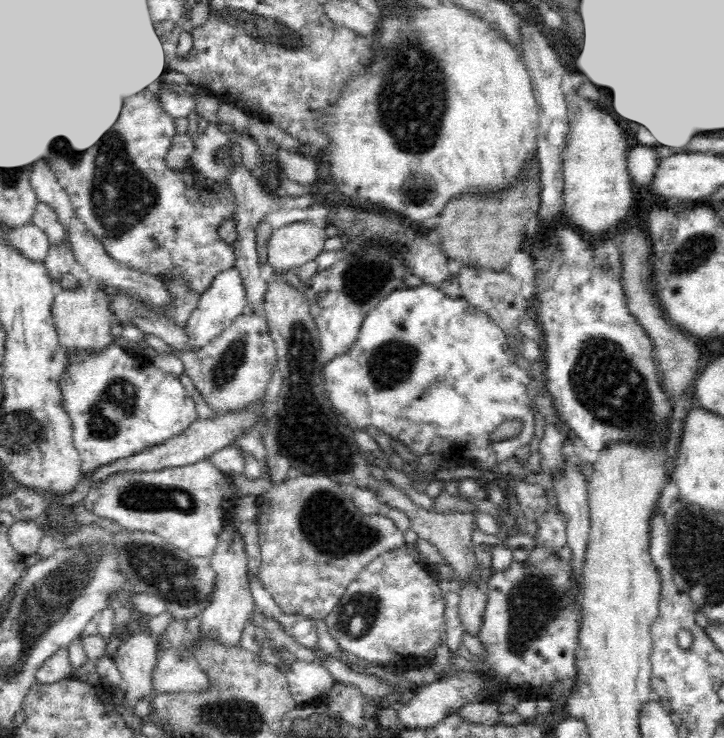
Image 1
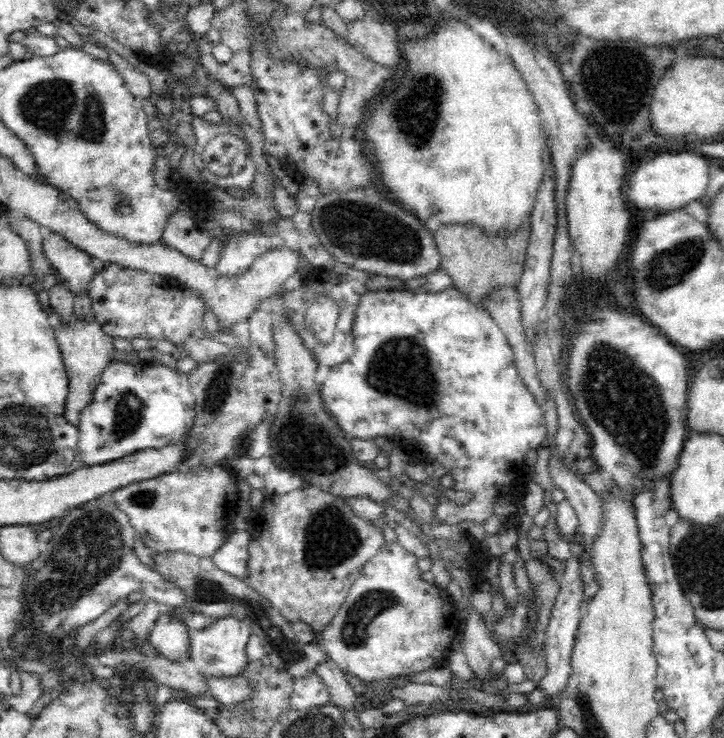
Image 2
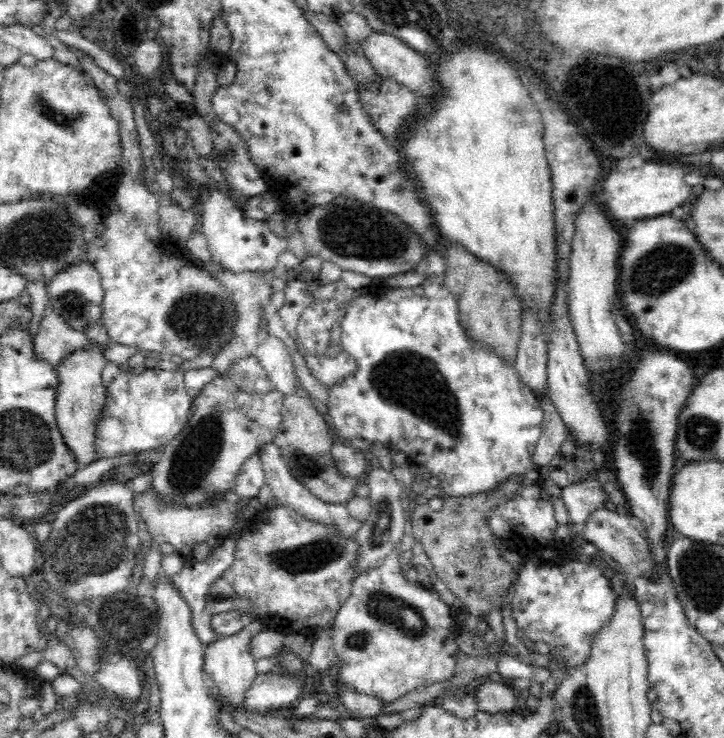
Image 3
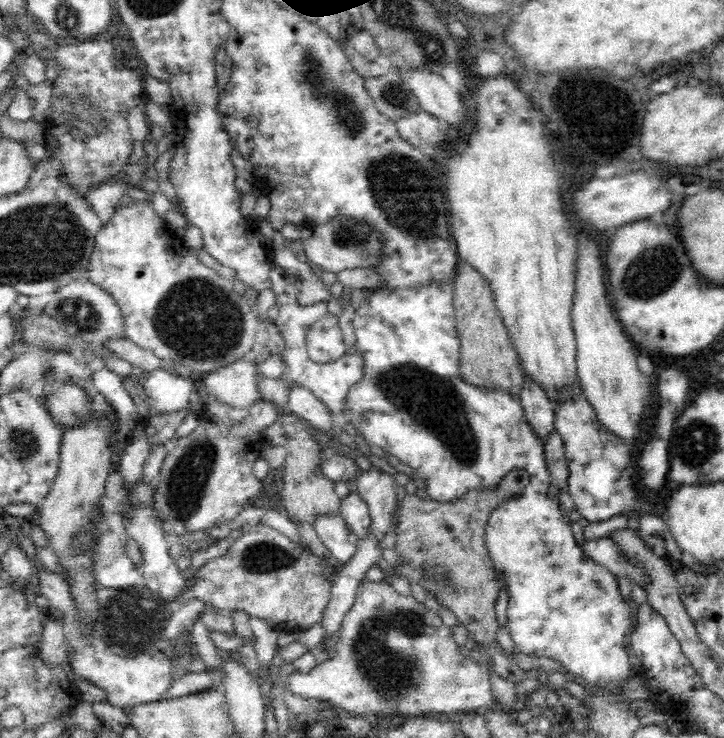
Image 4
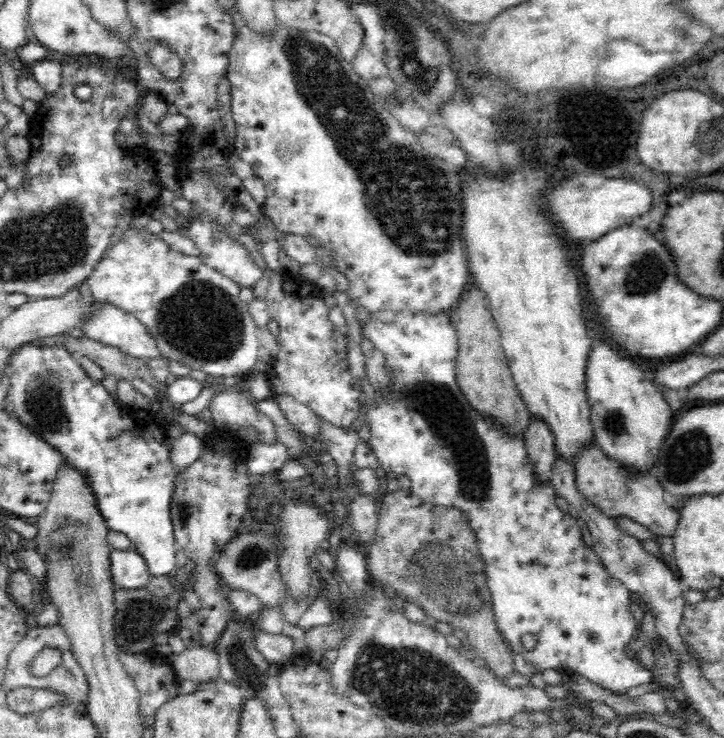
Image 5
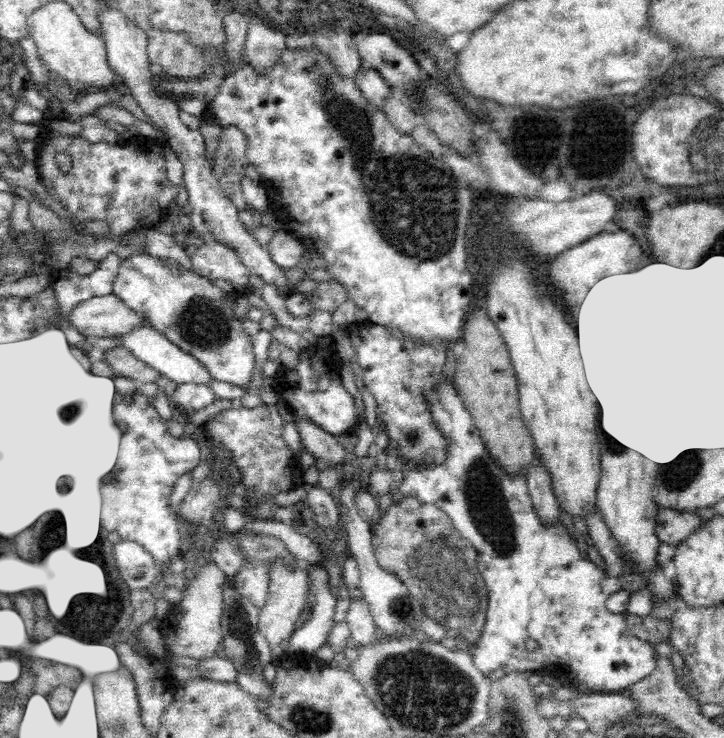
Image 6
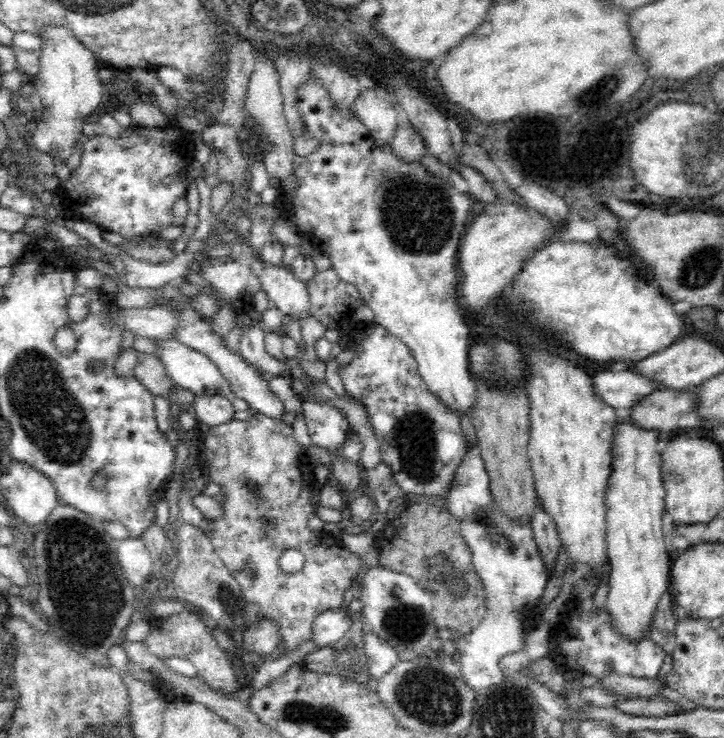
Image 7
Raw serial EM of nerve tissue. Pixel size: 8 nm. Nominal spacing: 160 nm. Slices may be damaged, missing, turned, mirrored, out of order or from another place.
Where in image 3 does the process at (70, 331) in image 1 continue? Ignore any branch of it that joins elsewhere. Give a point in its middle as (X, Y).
(80, 402)

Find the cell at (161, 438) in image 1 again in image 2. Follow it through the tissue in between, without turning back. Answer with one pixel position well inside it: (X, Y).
(131, 410)

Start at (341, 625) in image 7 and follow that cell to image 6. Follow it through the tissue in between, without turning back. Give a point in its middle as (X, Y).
(312, 636)

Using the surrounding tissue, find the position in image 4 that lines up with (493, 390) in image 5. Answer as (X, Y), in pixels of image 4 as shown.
(493, 390)

